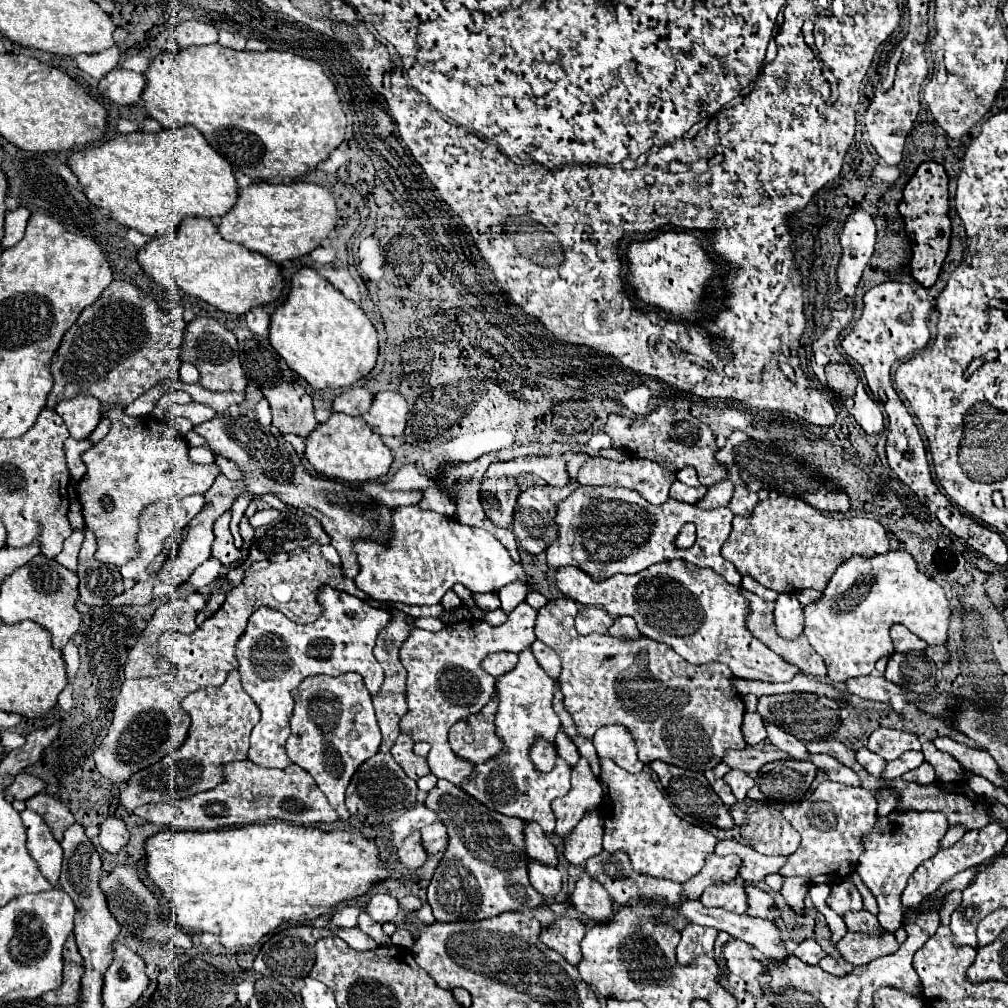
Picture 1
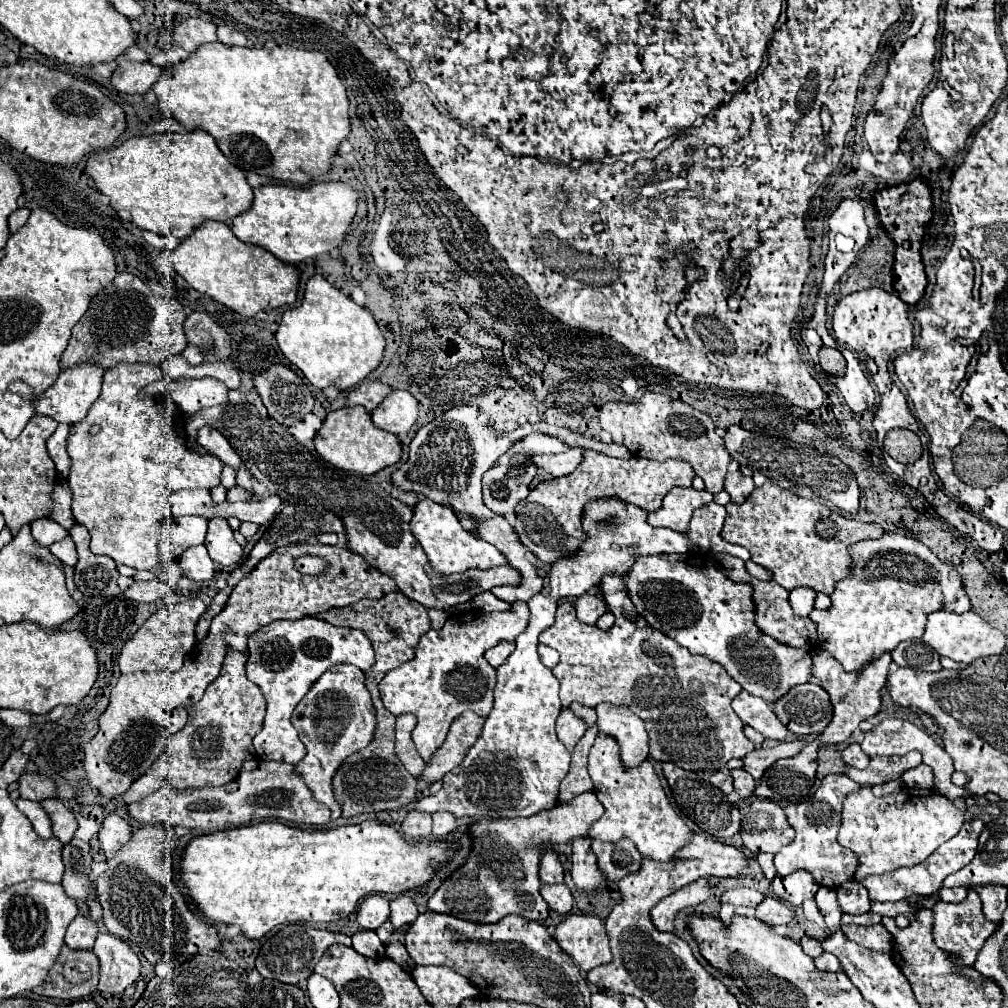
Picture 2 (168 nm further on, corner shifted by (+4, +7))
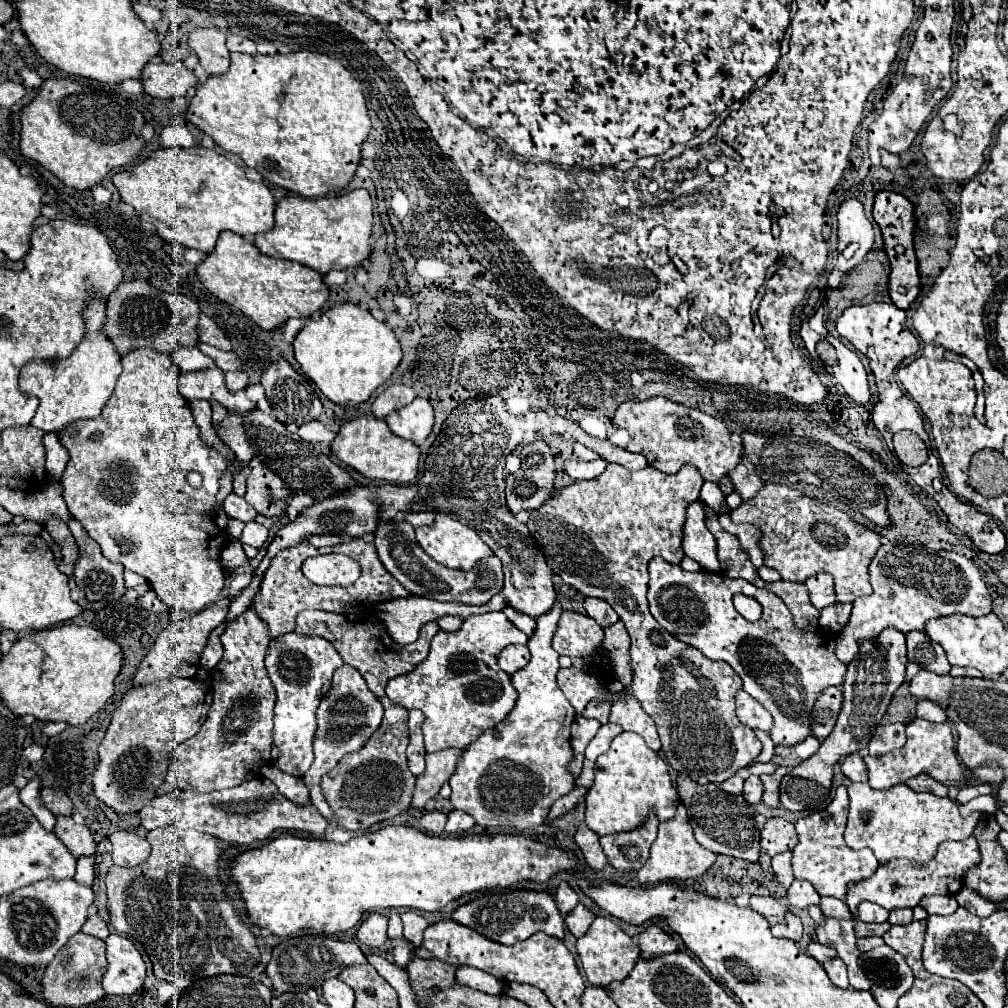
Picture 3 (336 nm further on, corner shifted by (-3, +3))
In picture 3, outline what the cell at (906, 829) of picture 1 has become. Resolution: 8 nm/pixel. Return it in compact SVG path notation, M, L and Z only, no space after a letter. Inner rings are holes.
M852 783L848 787L848 795L850 795L850 815L848 815L848 825L846 825L846 833L844 833L846 845L850 849L870 847L880 863L886 863L896 857L904 857L904 859L918 861L918 863L930 861L936 855L936 849L942 841L968 839L980 819L980 813L970 813L970 815L962 817L958 807L952 801L948 801L948 797L936 797L932 793L916 793L908 785L902 785L902 783L894 785L886 791L872 789L868 783Z

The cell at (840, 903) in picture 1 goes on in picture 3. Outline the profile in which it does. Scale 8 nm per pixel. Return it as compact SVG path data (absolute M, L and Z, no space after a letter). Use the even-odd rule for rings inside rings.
M860 903L858 907L858 919L866 921L866 923L884 923L888 921L888 911L876 903Z

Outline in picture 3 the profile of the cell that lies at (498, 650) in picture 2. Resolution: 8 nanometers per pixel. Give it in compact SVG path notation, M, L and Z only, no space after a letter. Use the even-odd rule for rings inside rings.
M508 645L506 649L502 649L498 657L498 665L502 671L512 675L528 663L528 657L530 657L530 651L526 645Z

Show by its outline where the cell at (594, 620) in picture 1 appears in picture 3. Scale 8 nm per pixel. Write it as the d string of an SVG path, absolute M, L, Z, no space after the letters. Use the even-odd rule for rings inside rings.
M586 597L584 599L584 609L586 613L600 625L600 627L608 627L612 623L618 621L616 611L602 599L594 599L594 597Z

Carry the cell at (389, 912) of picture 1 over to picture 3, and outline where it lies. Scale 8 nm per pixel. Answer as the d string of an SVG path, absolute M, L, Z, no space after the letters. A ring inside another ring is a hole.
M370 913L358 933L356 933L356 939L368 947L380 947L388 937L386 937L386 925L388 925L388 917L382 915L382 913Z

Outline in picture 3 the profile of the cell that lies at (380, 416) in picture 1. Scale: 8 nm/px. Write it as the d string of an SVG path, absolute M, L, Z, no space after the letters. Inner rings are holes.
M414 399L412 405L396 409L386 417L388 427L392 433L400 435L402 439L410 439L416 445L422 445L432 431L434 425L434 407L428 399Z

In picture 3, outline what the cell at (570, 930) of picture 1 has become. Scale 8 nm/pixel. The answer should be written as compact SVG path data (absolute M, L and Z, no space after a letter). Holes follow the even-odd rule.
M606 917L594 919L588 933L576 941L576 951L580 955L582 969L588 977L588 981L596 987L606 987L612 981L624 981L624 977L628 977L628 973L640 959L640 949L632 941L632 937L626 935L612 919L606 919Z

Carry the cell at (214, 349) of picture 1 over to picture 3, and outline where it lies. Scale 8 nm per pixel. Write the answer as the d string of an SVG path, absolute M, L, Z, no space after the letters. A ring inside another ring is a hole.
M200 315L200 323L198 323L198 337L200 343L208 343L212 347L218 347L222 351L230 351L230 341L228 337L218 329L218 325L208 317L208 315Z

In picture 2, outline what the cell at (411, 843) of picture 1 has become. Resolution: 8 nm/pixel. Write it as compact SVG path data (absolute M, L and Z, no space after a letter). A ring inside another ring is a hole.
M409 811L401 823L401 833L409 841L417 841L423 835L431 835L431 815Z

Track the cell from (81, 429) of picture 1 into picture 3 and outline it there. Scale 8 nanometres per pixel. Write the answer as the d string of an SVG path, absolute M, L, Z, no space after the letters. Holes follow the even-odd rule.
M92 293L92 303L82 313L86 325L84 339L70 357L52 359L52 361L32 359L22 367L20 389L40 399L40 407L32 419L34 427L46 433L50 431L56 433L64 429L68 423L74 423L76 419L98 417L102 407L110 399L118 375L122 373L122 363L120 363L122 357L118 355L114 343L102 333L102 327L106 323L106 303L108 297L96 299L96 293Z

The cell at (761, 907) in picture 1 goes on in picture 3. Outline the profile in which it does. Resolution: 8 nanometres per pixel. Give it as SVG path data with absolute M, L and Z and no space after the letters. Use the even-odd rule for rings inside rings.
M788 913L786 915L786 925L774 925L772 927L772 933L776 937L782 937L782 939L790 939L790 941L800 941L802 939L802 923L800 919L794 915L794 913Z

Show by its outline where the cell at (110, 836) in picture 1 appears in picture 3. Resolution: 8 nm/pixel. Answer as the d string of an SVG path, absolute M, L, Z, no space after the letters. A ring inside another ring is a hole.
M116 831L108 839L112 843L112 861L120 867L142 865L152 851L146 839L128 831Z

